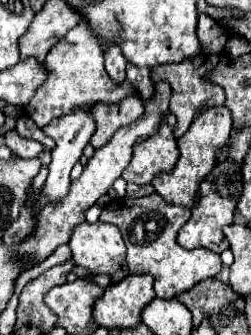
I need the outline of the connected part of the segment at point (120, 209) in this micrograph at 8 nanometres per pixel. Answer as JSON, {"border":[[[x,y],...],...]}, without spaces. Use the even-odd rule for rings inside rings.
{"border":[[[157,193],[141,197],[141,205],[109,205],[101,213],[103,223],[113,223],[119,227],[123,241],[127,245],[127,267],[129,273],[149,273],[155,277],[155,295],[159,299],[173,299],[177,293],[189,291],[201,279],[215,277],[221,271],[221,257],[209,249],[183,249],[177,245],[177,233],[185,221],[189,221],[191,211],[183,205],[169,205]]]}

